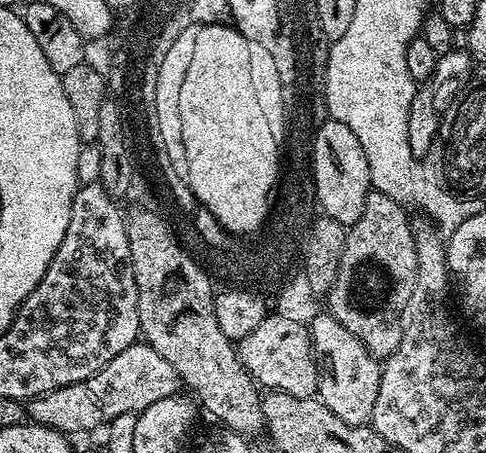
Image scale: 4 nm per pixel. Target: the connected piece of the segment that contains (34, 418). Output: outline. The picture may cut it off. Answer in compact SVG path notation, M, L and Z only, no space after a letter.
M135 344L124 348L116 360L108 360L108 364L104 364L100 372L88 376L88 380L61 386L29 399L25 403L26 417L35 426L47 426L61 434L75 436L85 430L101 431L109 427L116 416L138 414L158 400L177 395L179 390L180 379L172 364L168 364L168 360L151 346Z

